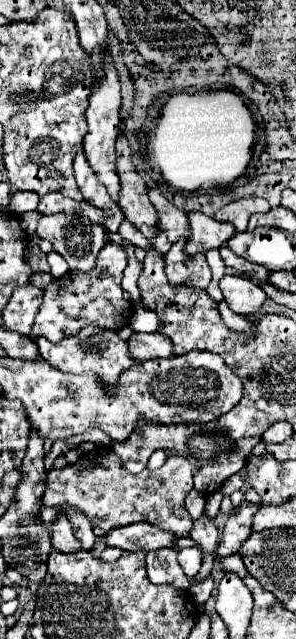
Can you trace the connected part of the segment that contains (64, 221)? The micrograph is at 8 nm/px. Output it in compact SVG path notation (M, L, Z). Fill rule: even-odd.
M45 215L41 217L37 231L35 231L41 239L47 239L53 243L55 251L63 255L63 259L69 263L71 271L91 271L95 267L97 255L101 251L101 247L107 243L105 237L105 227L103 225L95 225L85 217L69 217L69 215Z

